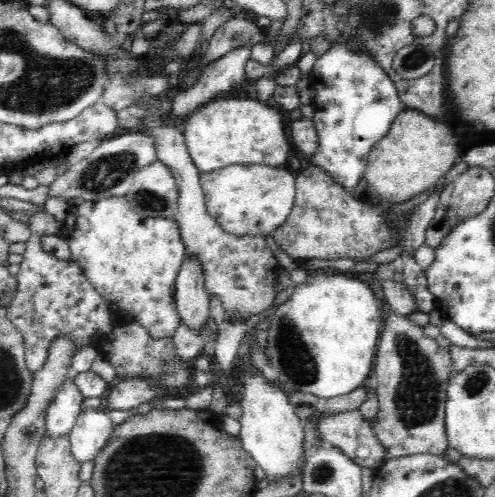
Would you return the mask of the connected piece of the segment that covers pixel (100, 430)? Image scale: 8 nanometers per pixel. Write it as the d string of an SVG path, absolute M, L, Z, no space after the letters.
M84 408L68 434L70 452L81 464L94 460L106 445L116 424L106 411L97 408Z

